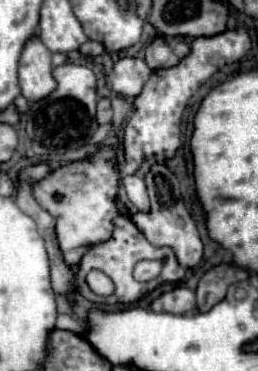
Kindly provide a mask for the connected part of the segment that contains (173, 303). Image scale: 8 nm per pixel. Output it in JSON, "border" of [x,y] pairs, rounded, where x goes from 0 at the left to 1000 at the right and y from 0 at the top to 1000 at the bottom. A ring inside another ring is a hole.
{"border":[[[678,774],[678,779],[616,795],[609,806],[593,806],[585,833],[678,844],[678,849],[733,844],[733,838],[756,833],[756,790],[725,774]]]}

